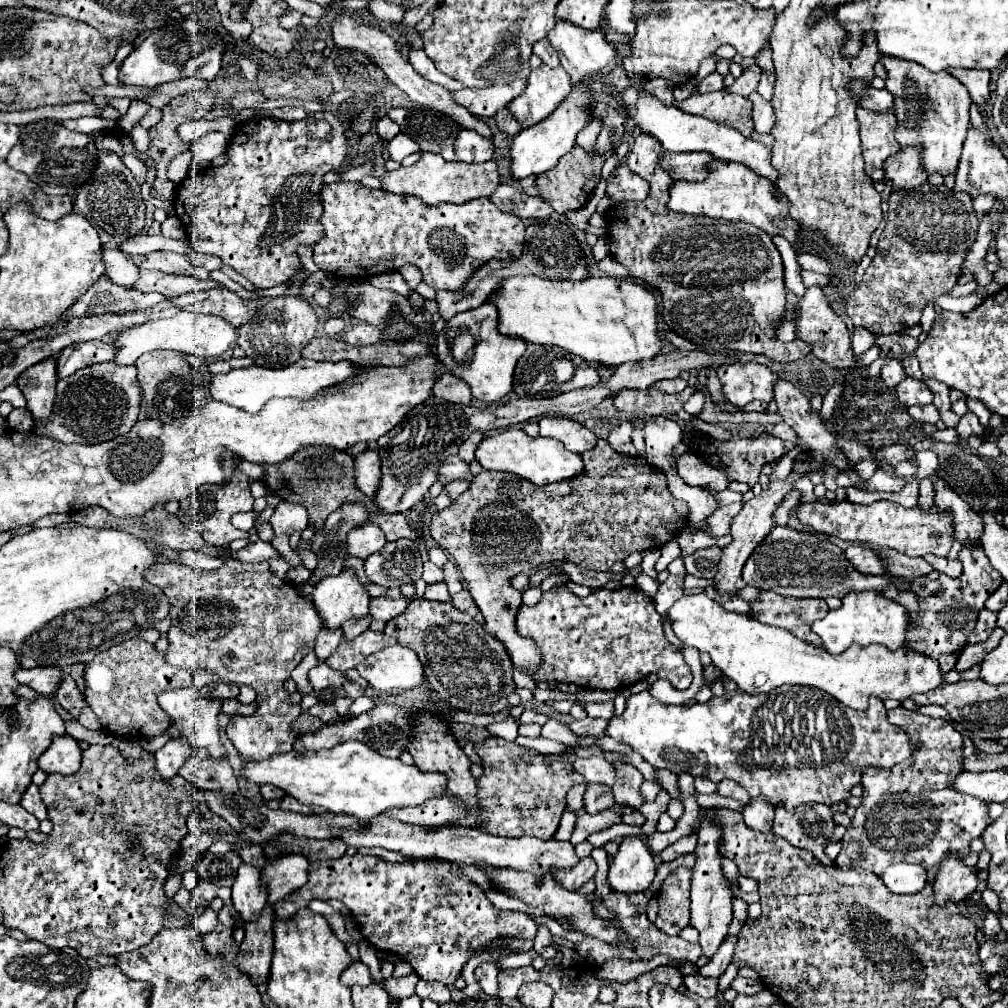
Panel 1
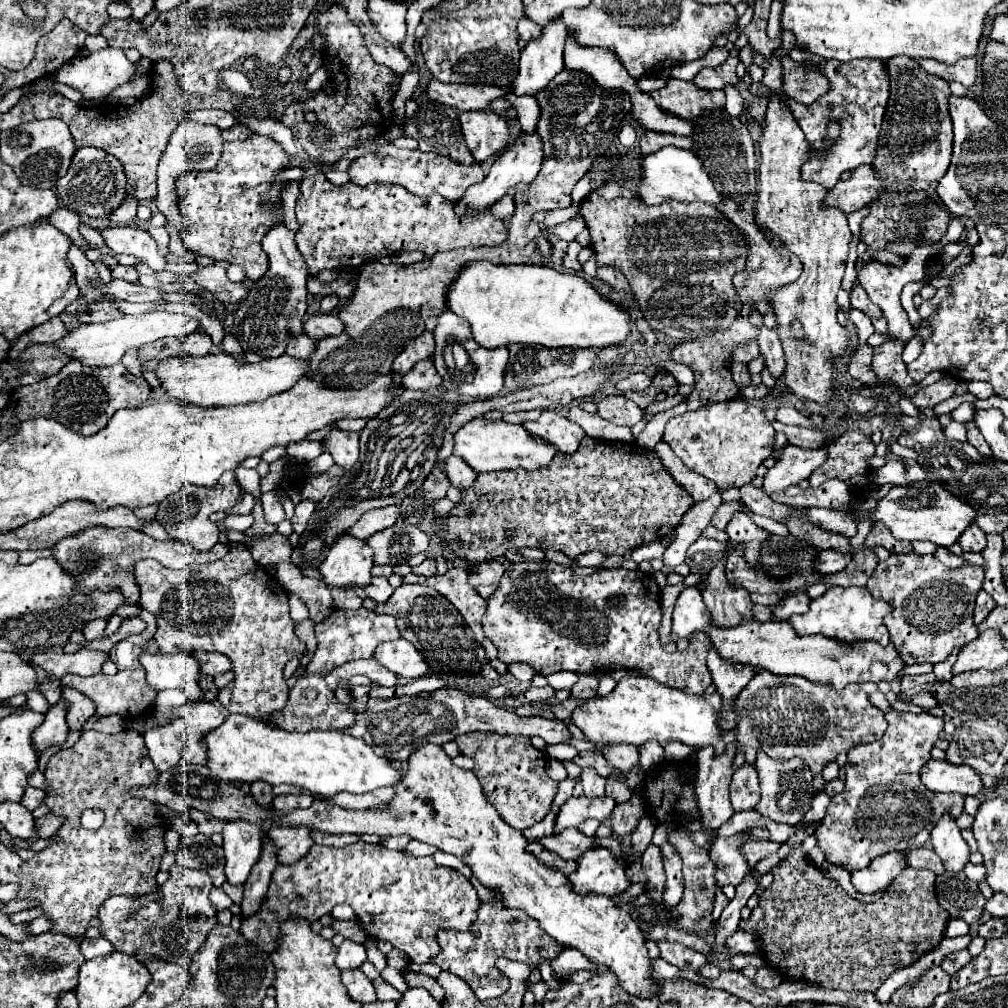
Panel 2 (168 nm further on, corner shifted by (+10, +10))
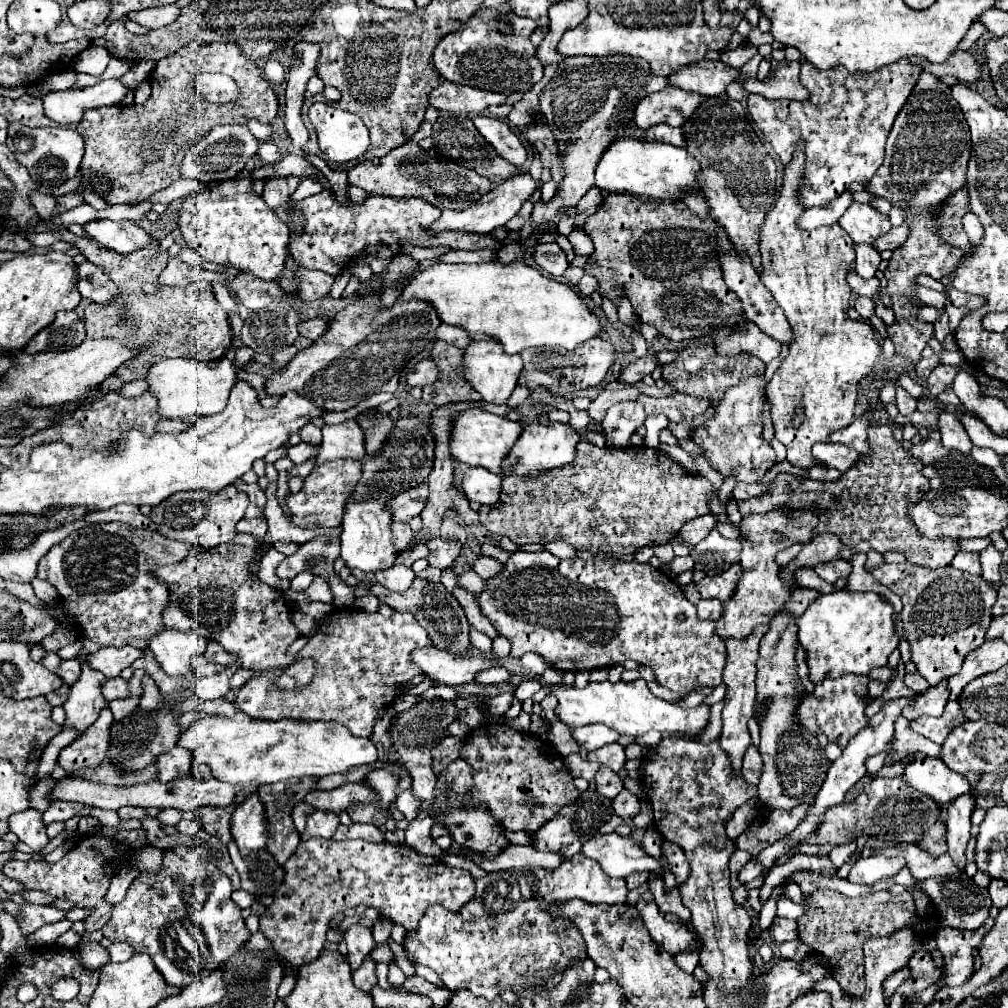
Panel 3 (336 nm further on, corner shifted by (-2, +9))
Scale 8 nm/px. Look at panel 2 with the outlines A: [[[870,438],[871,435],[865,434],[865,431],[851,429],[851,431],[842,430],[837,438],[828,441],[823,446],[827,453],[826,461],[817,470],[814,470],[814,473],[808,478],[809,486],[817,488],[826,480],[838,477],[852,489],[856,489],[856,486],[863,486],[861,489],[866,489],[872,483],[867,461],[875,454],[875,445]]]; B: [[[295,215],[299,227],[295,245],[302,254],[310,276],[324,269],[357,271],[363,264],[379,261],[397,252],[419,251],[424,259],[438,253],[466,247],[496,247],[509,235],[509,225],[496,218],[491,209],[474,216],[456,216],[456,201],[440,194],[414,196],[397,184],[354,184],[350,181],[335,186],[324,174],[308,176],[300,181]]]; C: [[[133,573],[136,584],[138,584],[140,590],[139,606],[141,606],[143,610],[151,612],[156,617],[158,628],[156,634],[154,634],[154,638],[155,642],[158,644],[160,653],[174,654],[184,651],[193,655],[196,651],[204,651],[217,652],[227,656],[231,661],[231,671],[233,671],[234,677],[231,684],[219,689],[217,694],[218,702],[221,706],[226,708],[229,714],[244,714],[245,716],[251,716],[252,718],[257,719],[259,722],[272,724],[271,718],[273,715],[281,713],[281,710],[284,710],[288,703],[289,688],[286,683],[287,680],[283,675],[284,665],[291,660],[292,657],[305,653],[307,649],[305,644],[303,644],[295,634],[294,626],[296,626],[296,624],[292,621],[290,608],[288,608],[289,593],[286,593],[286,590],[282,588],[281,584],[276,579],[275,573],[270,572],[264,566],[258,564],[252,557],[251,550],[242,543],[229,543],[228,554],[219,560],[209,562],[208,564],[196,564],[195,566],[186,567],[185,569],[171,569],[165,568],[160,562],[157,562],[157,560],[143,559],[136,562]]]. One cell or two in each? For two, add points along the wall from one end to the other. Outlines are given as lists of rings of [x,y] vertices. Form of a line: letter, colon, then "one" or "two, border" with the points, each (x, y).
A: one
B: one
C: one

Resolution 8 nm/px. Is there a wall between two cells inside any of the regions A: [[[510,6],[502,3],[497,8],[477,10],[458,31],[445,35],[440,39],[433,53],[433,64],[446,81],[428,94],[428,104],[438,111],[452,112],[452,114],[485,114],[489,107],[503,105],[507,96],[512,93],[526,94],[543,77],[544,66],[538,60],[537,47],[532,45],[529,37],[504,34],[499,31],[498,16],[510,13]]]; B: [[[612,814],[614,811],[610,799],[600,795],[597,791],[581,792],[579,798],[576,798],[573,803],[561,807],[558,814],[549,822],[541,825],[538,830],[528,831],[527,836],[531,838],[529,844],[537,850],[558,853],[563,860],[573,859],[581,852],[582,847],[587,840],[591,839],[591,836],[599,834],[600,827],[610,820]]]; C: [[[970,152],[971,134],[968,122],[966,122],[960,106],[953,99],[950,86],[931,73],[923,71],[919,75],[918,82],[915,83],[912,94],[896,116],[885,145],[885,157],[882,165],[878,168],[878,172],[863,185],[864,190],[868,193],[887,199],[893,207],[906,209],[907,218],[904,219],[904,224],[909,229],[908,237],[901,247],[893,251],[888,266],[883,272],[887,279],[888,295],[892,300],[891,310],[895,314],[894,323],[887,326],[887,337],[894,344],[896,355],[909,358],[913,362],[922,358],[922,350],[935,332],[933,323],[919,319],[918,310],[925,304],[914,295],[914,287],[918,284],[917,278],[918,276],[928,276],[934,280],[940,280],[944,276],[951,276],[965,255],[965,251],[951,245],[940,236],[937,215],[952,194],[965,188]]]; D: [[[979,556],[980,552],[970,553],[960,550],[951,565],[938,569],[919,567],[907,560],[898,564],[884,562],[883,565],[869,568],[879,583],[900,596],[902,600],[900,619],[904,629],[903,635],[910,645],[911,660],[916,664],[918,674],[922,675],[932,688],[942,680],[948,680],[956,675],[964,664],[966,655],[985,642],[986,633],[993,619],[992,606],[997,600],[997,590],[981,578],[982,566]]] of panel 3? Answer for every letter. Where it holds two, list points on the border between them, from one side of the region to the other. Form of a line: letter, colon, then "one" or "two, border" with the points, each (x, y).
A: two, border (446, 81), (450, 80), (459, 84), (484, 88), (507, 95)
B: one
C: one
D: two, border (950, 566), (972, 575), (980, 576)

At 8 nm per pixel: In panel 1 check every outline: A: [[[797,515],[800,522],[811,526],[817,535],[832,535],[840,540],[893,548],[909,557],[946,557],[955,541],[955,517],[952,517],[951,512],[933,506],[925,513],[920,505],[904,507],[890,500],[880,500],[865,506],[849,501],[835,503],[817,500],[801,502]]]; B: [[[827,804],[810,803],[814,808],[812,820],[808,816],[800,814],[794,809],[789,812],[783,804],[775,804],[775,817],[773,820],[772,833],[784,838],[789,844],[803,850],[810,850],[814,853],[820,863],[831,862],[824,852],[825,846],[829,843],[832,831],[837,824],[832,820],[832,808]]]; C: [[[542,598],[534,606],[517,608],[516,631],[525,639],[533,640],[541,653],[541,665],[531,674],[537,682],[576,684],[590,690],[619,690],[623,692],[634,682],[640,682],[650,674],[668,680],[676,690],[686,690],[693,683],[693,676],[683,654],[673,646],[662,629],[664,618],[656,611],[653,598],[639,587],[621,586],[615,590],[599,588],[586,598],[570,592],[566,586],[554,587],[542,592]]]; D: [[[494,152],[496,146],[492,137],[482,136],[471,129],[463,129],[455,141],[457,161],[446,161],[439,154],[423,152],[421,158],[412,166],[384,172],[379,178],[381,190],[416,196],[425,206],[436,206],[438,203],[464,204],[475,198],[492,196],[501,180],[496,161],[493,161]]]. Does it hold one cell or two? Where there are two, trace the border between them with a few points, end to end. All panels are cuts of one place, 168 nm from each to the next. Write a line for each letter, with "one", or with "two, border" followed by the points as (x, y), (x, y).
A: one
B: one
C: one
D: two, border (457, 161), (461, 160), (465, 163), (477, 164), (488, 160), (492, 161)

